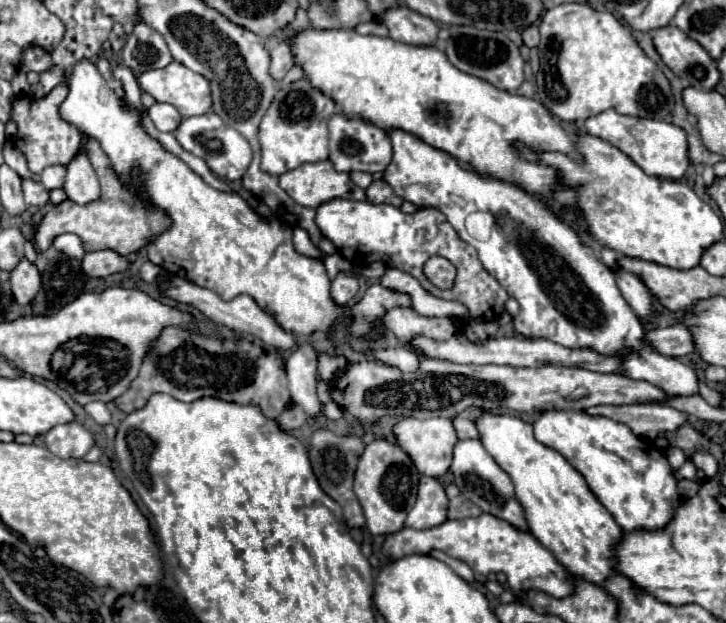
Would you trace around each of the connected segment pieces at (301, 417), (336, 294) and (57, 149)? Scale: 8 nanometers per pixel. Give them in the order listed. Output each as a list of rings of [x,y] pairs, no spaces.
[[[289,406],[289,408],[285,408],[283,410],[283,414],[279,416],[279,420],[277,420],[277,424],[279,424],[279,428],[281,430],[285,430],[285,432],[291,432],[291,430],[295,430],[295,428],[299,428],[299,426],[303,426],[303,422],[307,420],[307,414],[299,408],[299,406]]]
[[[339,274],[333,282],[331,282],[331,298],[337,306],[345,306],[359,290],[359,278],[355,278],[353,274]]]
[[[59,84],[55,86],[47,96],[35,100],[31,96],[23,96],[21,100],[13,102],[11,108],[11,120],[17,124],[17,134],[15,134],[15,144],[19,144],[19,148],[31,158],[29,162],[29,170],[35,174],[41,174],[47,166],[53,164],[67,165],[79,152],[81,152],[81,142],[83,136],[79,134],[77,128],[69,126],[67,122],[63,122],[59,118],[59,104],[63,102],[67,94],[67,86]]]

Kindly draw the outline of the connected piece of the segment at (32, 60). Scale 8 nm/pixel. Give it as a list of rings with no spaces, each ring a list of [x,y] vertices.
[[[29,46],[29,48],[25,48],[23,54],[21,54],[21,70],[23,70],[23,72],[33,70],[33,72],[41,74],[41,72],[51,70],[51,66],[53,66],[53,62],[51,62],[51,52],[47,52],[47,50],[43,50],[43,48]]]

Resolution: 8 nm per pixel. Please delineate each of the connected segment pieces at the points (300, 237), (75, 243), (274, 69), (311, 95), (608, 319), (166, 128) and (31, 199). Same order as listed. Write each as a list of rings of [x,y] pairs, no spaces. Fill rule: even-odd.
[[[293,228],[293,246],[303,256],[309,256],[309,258],[325,258],[325,254],[311,244],[309,234],[303,228]]]
[[[61,234],[55,238],[53,246],[63,252],[67,258],[73,258],[73,260],[81,260],[85,256],[85,250],[83,250],[83,242],[79,236],[75,234]]]
[[[281,40],[273,50],[271,50],[271,66],[269,66],[269,74],[273,80],[281,80],[293,66],[293,58],[291,58],[291,48],[285,40]]]
[[[297,80],[293,84],[281,86],[259,126],[259,142],[263,154],[261,168],[273,176],[281,176],[301,164],[327,160],[327,122],[335,112],[335,102],[319,90],[311,88],[307,80]]]
[[[393,130],[391,142],[393,142],[393,160],[385,168],[385,182],[395,190],[399,198],[415,204],[417,208],[433,206],[441,210],[447,216],[449,224],[457,230],[457,234],[473,248],[477,248],[477,254],[481,256],[481,264],[485,266],[485,270],[495,280],[499,280],[499,284],[507,290],[509,296],[513,296],[519,302],[519,314],[513,318],[517,334],[527,338],[547,338],[567,348],[589,348],[595,350],[597,354],[619,354],[619,350],[629,348],[629,352],[623,354],[621,374],[625,374],[631,380],[651,382],[673,396],[697,394],[695,370],[679,362],[677,358],[655,354],[651,346],[643,346],[643,334],[647,332],[637,314],[631,310],[631,306],[627,306],[625,298],[619,294],[613,272],[599,260],[595,248],[587,244],[569,224],[559,220],[545,202],[541,202],[535,196],[529,196],[515,184],[507,184],[487,176],[483,178],[471,170],[465,172],[455,162],[455,158],[451,158],[441,150],[435,150],[433,146],[425,144],[417,136],[407,134],[403,130]],[[473,212],[487,212],[493,214],[495,218],[495,226],[487,242],[473,240],[473,236],[469,236],[465,230],[465,218]]]
[[[155,102],[155,104],[147,110],[147,114],[149,114],[149,118],[153,120],[155,128],[161,130],[161,132],[173,132],[173,130],[179,126],[181,118],[183,118],[183,116],[177,112],[175,106],[165,104],[165,102]]]
[[[23,180],[23,192],[25,192],[25,202],[31,206],[47,206],[49,204],[49,190],[43,184],[37,184],[33,180]]]

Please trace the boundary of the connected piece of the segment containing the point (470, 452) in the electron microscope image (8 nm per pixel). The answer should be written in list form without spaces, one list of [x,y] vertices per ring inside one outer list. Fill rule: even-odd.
[[[459,440],[453,448],[453,462],[451,462],[451,474],[453,482],[459,486],[459,490],[475,502],[483,512],[493,514],[517,528],[527,530],[527,522],[523,516],[523,508],[519,500],[513,494],[511,478],[497,466],[497,462],[491,458],[491,454],[483,448],[479,440]]]

